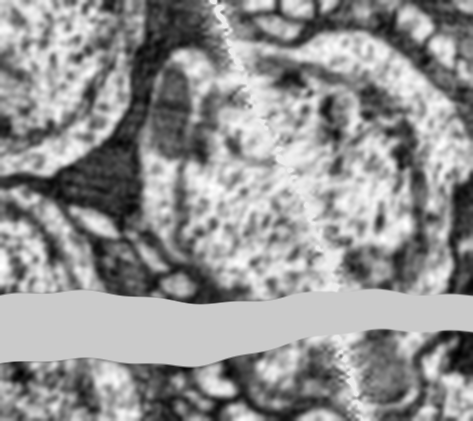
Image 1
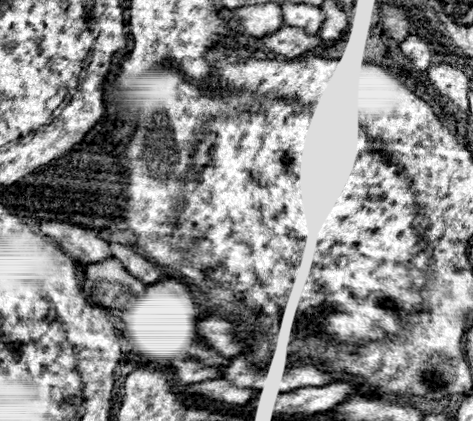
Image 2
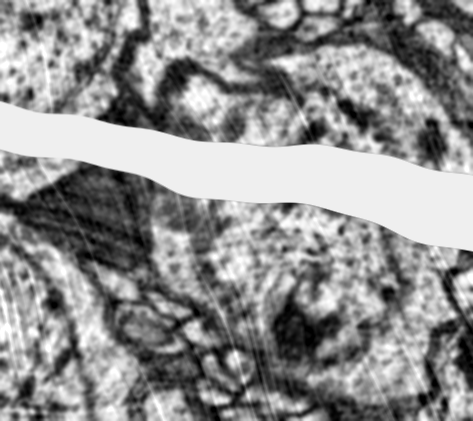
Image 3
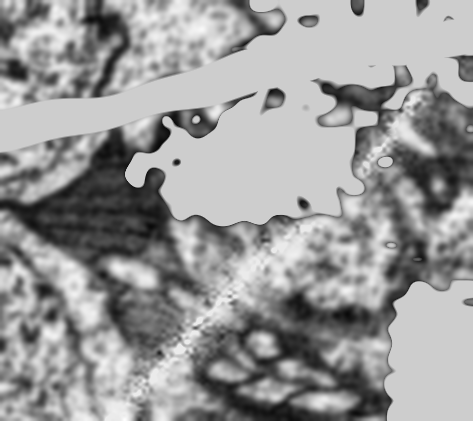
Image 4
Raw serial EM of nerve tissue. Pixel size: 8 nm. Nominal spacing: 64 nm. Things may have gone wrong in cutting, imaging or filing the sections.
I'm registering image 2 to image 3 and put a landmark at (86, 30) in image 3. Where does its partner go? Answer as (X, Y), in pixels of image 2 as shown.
(66, 48)

